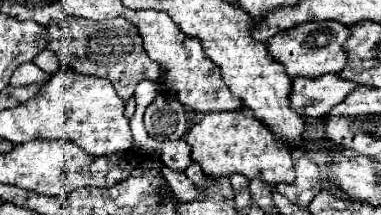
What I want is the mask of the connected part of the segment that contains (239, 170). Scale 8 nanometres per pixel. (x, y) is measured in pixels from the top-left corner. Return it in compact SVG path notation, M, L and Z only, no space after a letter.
M210 112L206 114L186 136L192 146L192 160L200 164L208 176L232 176L242 174L248 180L262 180L266 184L294 182L292 148L288 148L278 136L274 136L264 122L244 112Z

